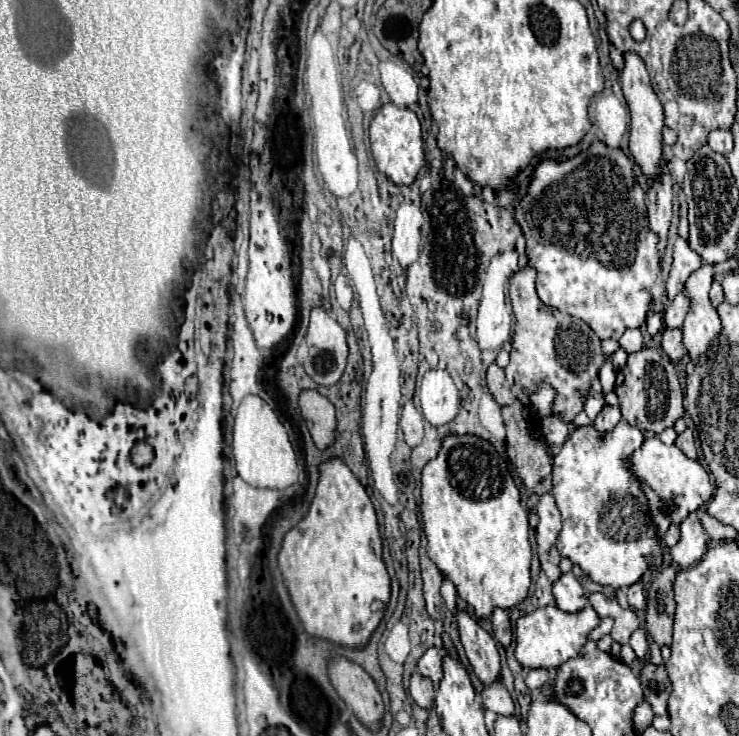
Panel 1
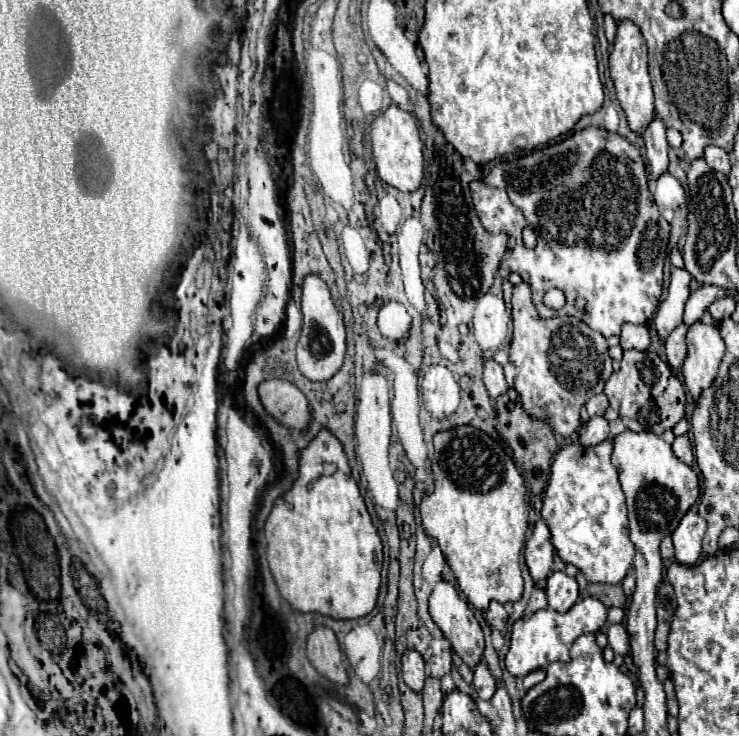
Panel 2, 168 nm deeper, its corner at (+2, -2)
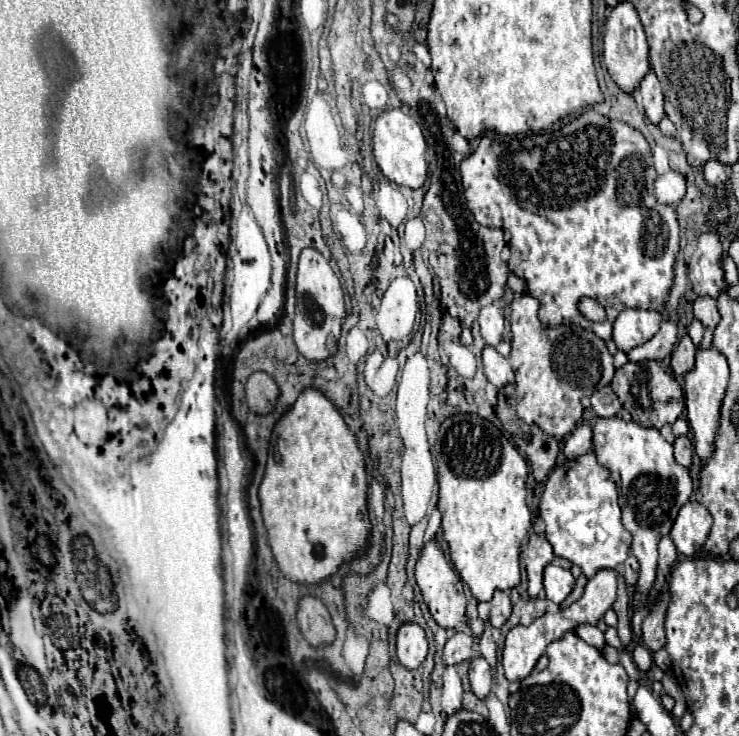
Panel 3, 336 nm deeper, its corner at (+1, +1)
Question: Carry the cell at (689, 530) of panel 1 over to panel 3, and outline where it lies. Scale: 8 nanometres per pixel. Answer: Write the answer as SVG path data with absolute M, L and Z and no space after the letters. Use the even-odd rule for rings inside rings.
M687 502L669 532L669 538L673 540L677 552L683 558L693 558L701 552L709 530L711 530L713 518L707 512L707 508L699 502Z

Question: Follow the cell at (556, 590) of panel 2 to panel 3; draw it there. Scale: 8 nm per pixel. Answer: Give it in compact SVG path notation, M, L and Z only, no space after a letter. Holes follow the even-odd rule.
M549 564L545 568L545 578L543 578L543 584L545 584L545 594L551 602L555 604L561 604L573 590L575 586L575 578L573 574L567 570L567 568L561 568L561 566L555 566L555 564Z

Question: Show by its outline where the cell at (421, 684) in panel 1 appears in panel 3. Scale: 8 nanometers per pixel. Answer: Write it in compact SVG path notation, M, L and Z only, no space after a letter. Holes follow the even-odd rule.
M403 624L397 632L397 658L401 666L417 670L427 656L427 638L421 626Z

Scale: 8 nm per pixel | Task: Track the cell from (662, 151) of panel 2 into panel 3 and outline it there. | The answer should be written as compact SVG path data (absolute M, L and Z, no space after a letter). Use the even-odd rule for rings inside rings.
M653 70L643 78L641 82L641 96L643 96L643 108L645 108L645 118L651 124L659 124L663 114L663 92L659 86L657 76L653 74Z

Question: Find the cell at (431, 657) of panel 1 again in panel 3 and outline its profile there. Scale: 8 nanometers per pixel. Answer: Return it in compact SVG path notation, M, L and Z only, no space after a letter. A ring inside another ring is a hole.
M455 632L453 638L447 640L445 648L443 648L443 654L441 654L441 660L445 666L453 666L453 664L459 664L459 662L465 662L465 660L471 660L473 656L473 646L475 638L465 634L465 632Z

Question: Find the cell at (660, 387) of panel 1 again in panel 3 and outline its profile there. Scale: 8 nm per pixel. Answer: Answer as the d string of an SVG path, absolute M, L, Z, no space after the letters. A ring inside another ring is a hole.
M641 360L641 362L627 362L615 372L615 378L611 382L613 392L617 394L623 408L631 414L633 422L641 426L661 428L665 424L673 424L681 412L685 410L685 394L677 380L667 374L661 368L661 362L657 360Z

